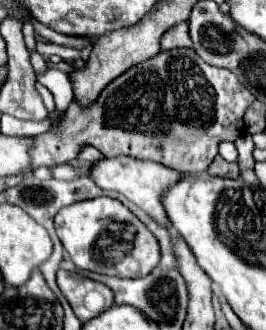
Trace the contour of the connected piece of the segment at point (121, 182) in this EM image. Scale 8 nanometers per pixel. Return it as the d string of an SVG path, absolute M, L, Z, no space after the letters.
M119 155L113 159L99 159L91 171L89 177L95 181L95 185L99 185L105 191L119 191L123 193L127 199L131 199L135 205L139 205L149 217L153 217L159 225L165 225L171 229L171 223L167 221L167 215L163 213L163 203L159 201L159 197L163 195L163 189L167 189L167 185L175 185L175 181L179 179L179 173L155 163L155 161L139 161L135 157L129 155Z

